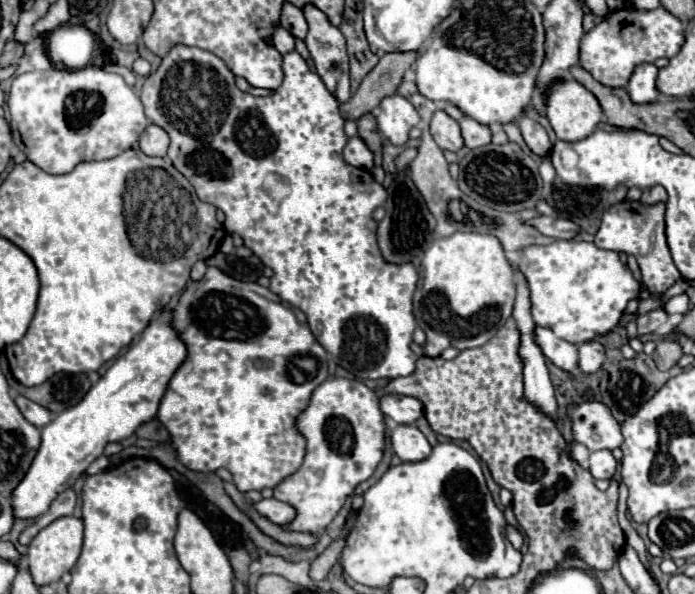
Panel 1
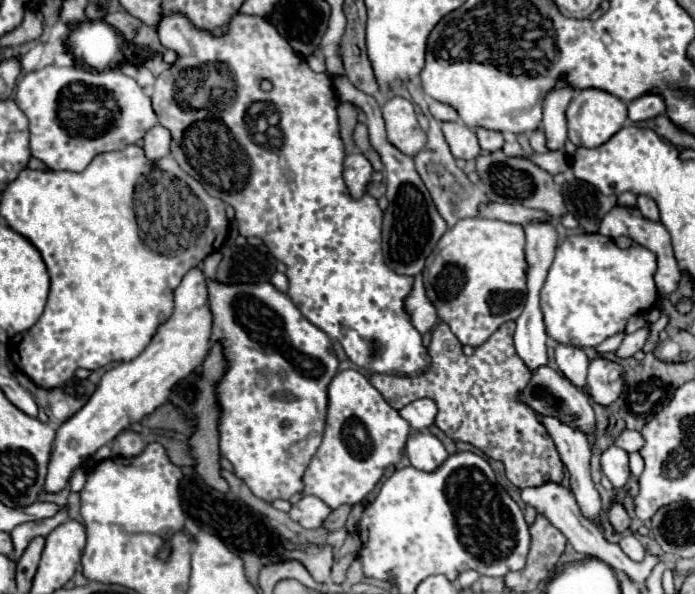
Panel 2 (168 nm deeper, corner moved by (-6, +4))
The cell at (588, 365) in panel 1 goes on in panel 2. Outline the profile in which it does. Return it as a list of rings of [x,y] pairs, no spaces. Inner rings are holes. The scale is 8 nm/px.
[[[595,358],[589,364],[587,384],[593,402],[611,406],[623,392],[623,368],[611,360]]]

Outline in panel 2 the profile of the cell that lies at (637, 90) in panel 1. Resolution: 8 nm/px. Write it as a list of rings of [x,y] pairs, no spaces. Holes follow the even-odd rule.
[[[651,94],[651,96],[641,96],[639,100],[633,100],[629,104],[629,120],[631,122],[645,122],[649,118],[657,118],[665,114],[663,108],[663,100],[659,100],[659,96]]]

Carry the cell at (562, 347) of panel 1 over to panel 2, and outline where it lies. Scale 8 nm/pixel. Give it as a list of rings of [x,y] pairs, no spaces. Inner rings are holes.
[[[555,346],[555,362],[561,370],[561,374],[577,388],[587,388],[587,368],[589,368],[589,358],[581,348],[575,346]]]

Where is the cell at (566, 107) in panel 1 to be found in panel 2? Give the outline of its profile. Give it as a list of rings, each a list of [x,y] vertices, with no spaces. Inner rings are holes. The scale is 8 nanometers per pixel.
[[[593,88],[577,92],[567,108],[569,140],[575,146],[597,148],[605,144],[613,134],[617,134],[627,122],[627,106],[617,96],[607,96],[607,92],[595,92]]]

